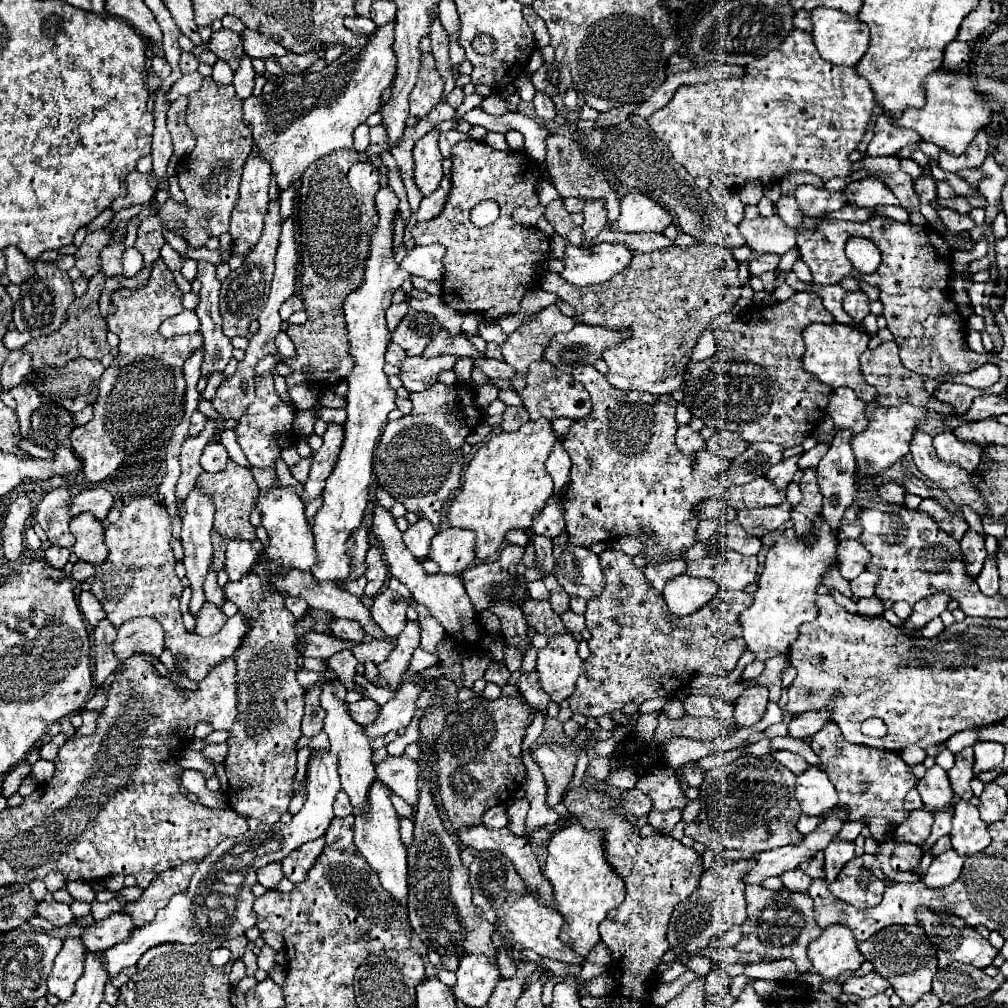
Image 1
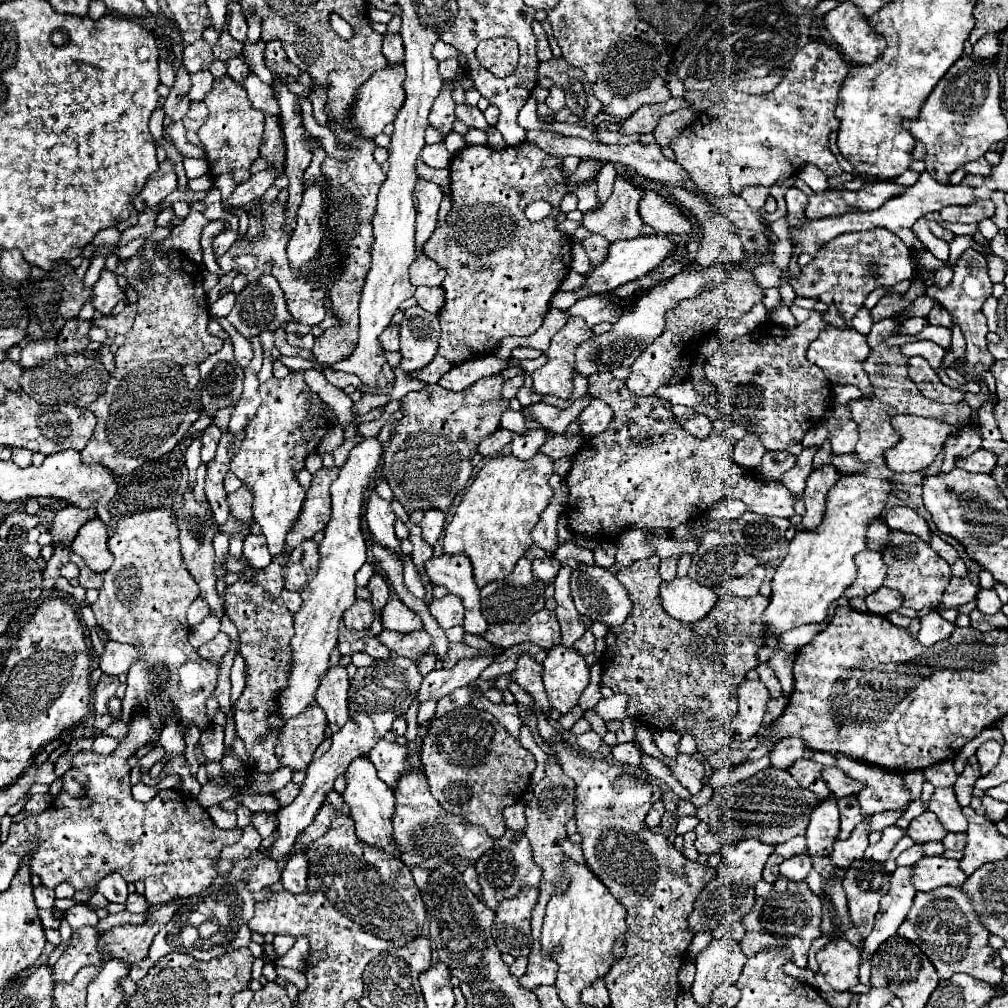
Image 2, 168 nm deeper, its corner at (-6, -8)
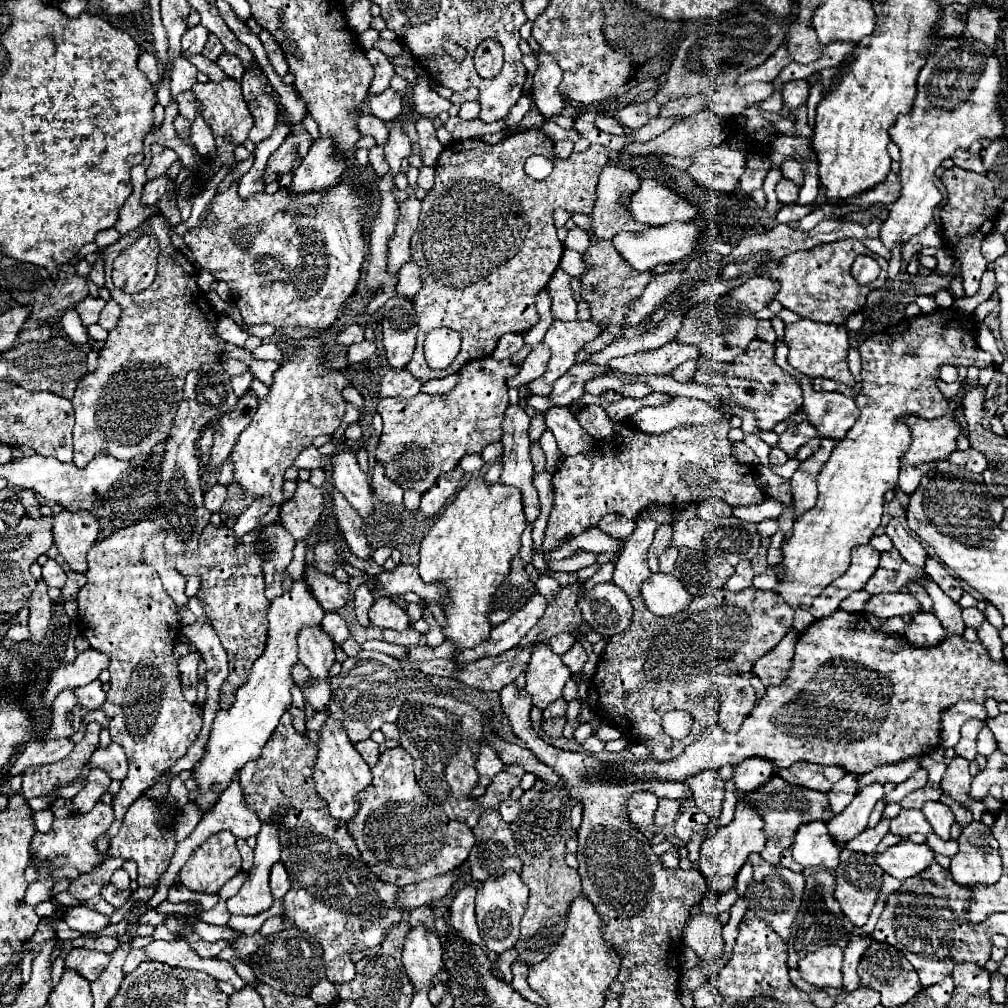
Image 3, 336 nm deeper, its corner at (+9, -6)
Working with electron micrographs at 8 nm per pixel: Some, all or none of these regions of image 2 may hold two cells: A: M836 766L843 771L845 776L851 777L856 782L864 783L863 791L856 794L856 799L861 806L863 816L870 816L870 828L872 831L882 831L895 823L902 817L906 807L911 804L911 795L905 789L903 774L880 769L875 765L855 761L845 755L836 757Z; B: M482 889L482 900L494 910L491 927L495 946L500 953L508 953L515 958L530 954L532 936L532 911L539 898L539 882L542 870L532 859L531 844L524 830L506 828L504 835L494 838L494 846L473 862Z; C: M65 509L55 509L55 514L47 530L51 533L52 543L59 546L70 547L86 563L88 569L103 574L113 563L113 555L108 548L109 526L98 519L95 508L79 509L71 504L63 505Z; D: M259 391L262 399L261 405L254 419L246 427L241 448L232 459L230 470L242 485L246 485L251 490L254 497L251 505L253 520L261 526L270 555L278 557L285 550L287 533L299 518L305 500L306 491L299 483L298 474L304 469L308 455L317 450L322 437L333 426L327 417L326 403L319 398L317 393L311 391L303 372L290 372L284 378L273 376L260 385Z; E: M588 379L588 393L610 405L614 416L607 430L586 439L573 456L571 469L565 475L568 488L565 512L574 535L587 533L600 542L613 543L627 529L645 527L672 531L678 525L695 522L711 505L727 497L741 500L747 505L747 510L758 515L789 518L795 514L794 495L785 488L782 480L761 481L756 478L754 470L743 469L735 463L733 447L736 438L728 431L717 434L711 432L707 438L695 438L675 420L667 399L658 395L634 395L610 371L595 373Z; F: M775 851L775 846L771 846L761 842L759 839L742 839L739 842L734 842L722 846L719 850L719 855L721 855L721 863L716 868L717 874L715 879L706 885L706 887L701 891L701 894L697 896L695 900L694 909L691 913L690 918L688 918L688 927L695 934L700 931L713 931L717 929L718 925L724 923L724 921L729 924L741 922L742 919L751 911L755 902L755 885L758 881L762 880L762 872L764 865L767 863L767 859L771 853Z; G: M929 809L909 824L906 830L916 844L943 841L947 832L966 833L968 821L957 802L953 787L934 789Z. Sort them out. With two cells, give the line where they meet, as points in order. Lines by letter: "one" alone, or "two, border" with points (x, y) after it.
A: two, border (903, 811), (887, 809), (870, 816)
B: two, border (537, 887), (532, 885), (524, 886), (513, 896), (503, 898), (496, 906), (496, 910)
C: two, border (96, 517), (87, 520), (76, 531), (70, 546)
D: one
E: one
F: one
G: two, border (928, 810), (935, 815), (947, 831)

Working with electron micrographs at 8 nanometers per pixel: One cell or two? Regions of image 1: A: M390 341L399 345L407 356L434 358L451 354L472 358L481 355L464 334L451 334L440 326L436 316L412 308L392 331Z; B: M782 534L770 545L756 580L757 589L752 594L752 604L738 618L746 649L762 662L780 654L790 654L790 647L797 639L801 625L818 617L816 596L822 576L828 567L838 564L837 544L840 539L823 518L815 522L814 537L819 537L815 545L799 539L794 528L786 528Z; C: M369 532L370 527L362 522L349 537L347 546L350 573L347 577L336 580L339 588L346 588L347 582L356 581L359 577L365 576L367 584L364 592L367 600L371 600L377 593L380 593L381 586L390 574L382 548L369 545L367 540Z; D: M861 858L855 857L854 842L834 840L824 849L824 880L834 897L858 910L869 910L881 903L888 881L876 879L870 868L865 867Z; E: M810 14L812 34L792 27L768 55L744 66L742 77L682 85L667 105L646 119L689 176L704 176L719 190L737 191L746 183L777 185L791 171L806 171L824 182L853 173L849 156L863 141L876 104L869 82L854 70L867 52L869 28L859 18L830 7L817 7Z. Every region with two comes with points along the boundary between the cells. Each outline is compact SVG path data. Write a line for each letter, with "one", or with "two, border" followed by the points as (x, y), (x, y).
A: two, border (442, 328), (427, 343), (422, 354)
B: one
C: two, border (369, 545), (365, 555), (364, 575)
D: two, border (855, 857), (851, 858), (840, 869), (838, 875), (828, 886)
E: two, border (812, 34), (816, 50), (823, 58), (835, 64), (854, 67)

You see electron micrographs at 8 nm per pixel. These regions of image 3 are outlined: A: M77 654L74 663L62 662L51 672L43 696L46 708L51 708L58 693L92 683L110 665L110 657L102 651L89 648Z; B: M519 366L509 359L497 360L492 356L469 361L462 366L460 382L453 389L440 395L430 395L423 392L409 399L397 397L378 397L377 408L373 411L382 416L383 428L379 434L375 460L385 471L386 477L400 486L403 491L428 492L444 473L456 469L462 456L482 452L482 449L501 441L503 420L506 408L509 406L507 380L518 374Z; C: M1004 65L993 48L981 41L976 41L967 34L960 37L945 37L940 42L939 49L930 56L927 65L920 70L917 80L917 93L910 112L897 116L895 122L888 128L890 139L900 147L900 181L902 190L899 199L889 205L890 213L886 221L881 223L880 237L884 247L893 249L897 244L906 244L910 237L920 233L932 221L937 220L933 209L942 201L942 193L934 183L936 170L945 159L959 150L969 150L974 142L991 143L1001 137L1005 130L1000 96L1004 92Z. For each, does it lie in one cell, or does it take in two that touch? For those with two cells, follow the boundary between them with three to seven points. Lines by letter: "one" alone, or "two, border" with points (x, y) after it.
A: one
B: one
C: one

